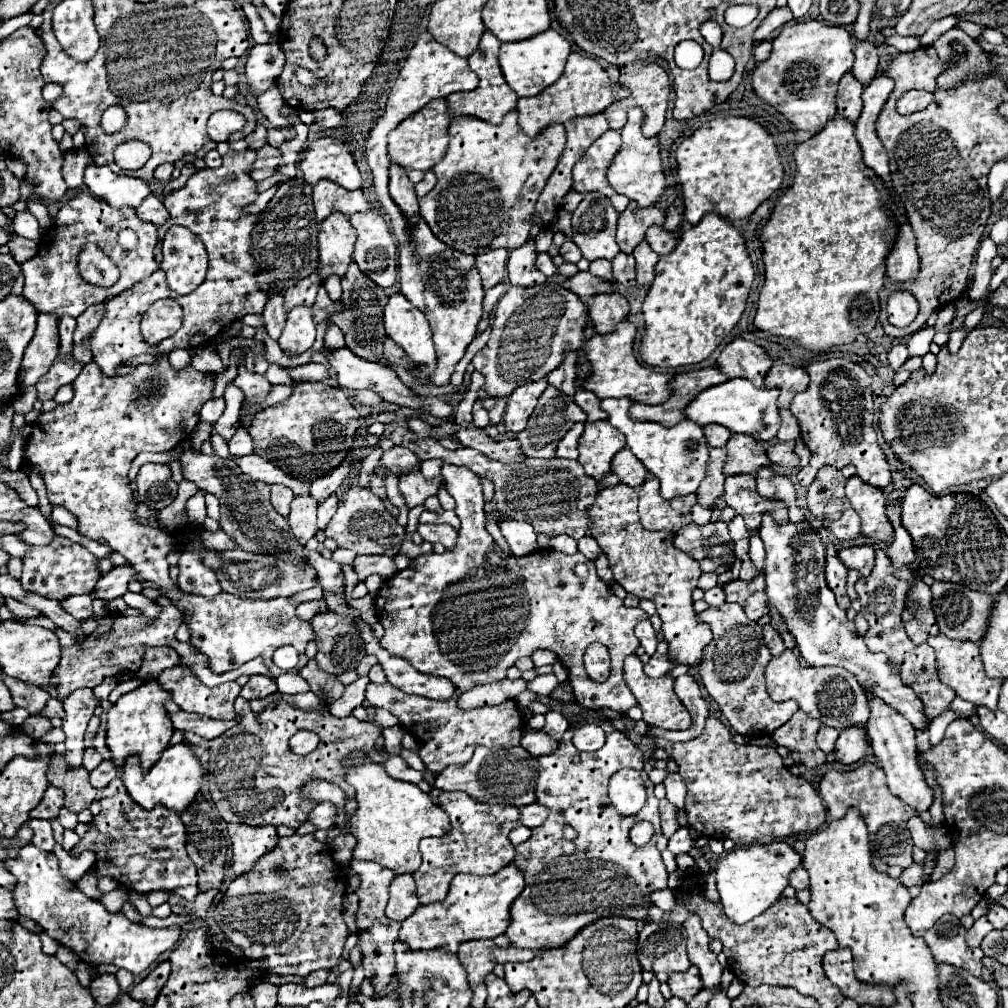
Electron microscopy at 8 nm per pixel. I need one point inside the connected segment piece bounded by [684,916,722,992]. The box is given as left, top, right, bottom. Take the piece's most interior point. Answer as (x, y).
(700, 955)

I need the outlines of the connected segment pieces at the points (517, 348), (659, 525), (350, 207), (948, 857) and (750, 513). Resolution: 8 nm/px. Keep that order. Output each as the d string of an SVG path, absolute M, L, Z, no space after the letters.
M542 284L542 286L510 286L508 292L500 298L494 310L494 324L492 324L492 336L488 344L474 356L472 364L478 372L486 376L484 390L488 396L510 396L514 388L518 388L524 382L540 380L542 376L550 374L562 360L564 350L578 350L582 346L582 330L588 320L588 310L584 302L566 290L560 284Z
M648 478L640 486L640 522L646 530L666 530L676 534L680 526L692 520L690 508L696 504L696 494L686 494L680 498L664 500L660 498L658 478Z
M324 178L314 186L314 210L316 218L324 220L332 212L342 212L346 216L354 212L366 212L370 210L370 202L362 190L344 190L342 186L336 186Z
M948 848L948 850L944 850L944 852L938 854L938 860L936 860L934 872L930 874L930 880L934 882L934 878L942 878L942 876L948 874L952 868L954 868L954 850Z
M732 474L724 480L724 500L730 508L734 508L746 522L746 528L752 532L760 528L762 514L770 512L776 520L786 520L786 504L778 504L776 500L762 498L756 492L754 476L752 474Z

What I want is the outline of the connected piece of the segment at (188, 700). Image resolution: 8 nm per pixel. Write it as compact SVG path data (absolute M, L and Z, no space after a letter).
M182 664L164 670L158 676L158 682L162 684L162 688L172 692L174 702L184 712L198 712L218 720L232 720L236 716L232 706L236 696L240 694L240 686L236 682L224 682L220 686L206 688L192 674L192 670Z

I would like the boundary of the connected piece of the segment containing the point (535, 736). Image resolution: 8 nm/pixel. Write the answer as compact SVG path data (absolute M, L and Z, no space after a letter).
M528 730L524 736L522 736L522 742L520 742L532 756L544 756L544 754L552 754L556 752L556 746L560 746L552 736L548 736L544 730Z

